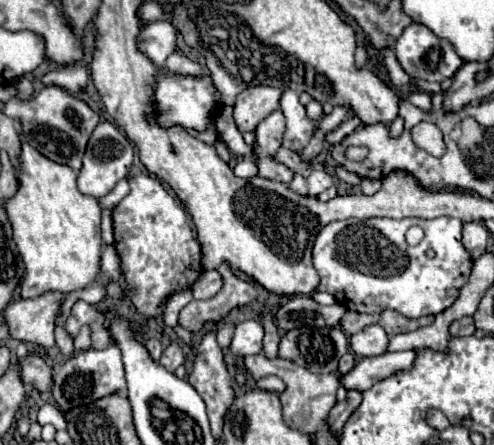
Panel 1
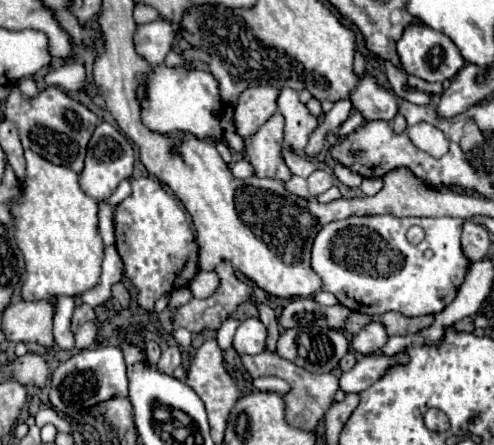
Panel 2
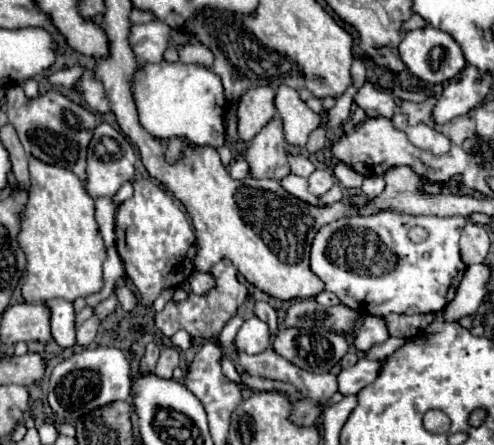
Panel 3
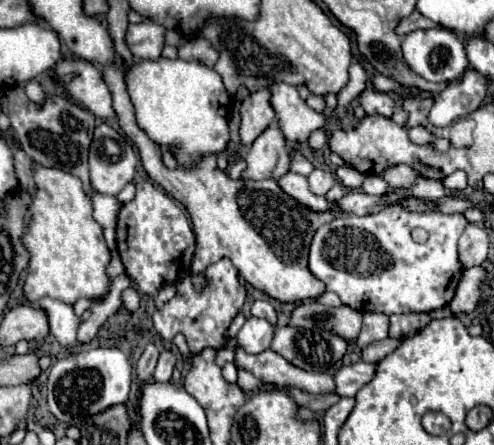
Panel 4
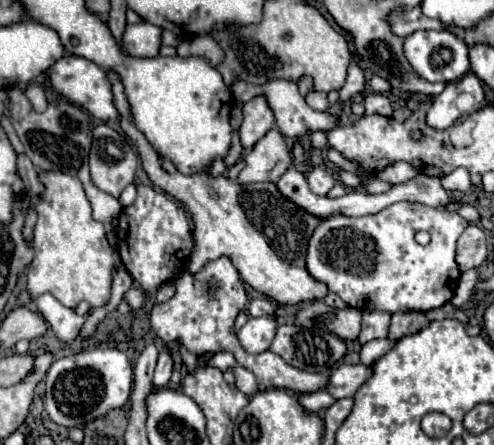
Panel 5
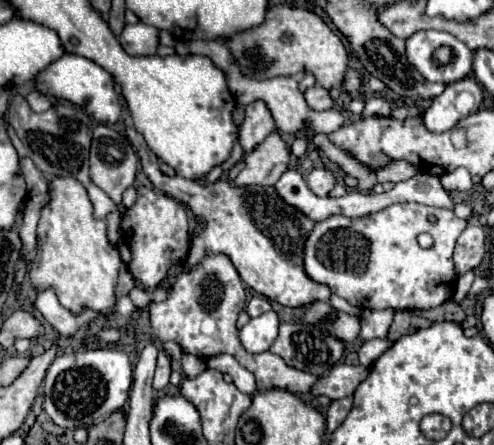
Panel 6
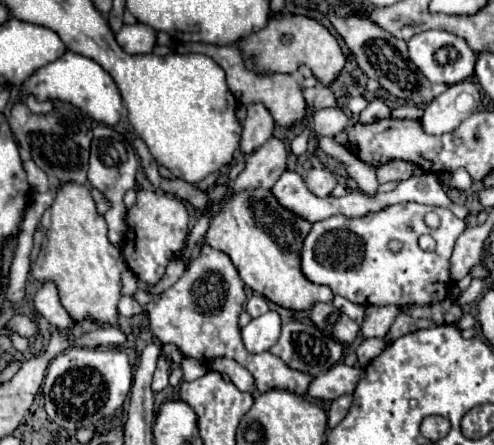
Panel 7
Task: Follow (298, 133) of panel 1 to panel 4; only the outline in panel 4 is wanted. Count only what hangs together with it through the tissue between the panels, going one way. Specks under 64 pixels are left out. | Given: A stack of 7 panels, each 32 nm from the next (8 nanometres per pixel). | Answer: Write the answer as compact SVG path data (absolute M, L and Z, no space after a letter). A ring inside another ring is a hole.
M272 84L268 86L268 90L270 90L270 104L278 118L278 126L290 142L302 144L302 140L306 140L310 132L318 128L326 128L328 118L308 108L308 104L300 97L296 86Z

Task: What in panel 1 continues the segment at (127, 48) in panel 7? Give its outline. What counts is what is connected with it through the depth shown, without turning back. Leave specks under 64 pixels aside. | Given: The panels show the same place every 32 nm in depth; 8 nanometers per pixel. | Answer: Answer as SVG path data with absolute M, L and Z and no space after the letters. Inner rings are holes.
M152 22L140 30L138 48L156 66L164 66L168 54L176 50L176 28L168 22Z

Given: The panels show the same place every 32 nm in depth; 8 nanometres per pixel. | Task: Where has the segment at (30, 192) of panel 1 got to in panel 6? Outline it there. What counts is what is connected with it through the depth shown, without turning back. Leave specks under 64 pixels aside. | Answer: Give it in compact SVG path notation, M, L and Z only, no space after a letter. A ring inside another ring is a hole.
M54 178L50 204L42 208L38 222L38 256L28 276L36 290L54 288L60 304L80 316L84 308L108 318L116 304L118 272L124 268L120 252L106 238L106 222L94 218L86 188L74 178Z

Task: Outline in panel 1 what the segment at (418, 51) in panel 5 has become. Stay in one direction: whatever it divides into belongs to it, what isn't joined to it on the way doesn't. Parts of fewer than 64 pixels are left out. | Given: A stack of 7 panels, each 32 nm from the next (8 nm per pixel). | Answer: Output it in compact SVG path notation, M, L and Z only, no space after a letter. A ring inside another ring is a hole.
M410 24L402 32L402 36L396 40L394 52L396 52L400 66L404 68L404 72L408 76L422 78L422 80L428 80L428 82L442 82L446 78L452 78L456 74L456 70L464 64L464 60L456 54L454 46L448 40L436 36L432 30L428 30L422 24Z

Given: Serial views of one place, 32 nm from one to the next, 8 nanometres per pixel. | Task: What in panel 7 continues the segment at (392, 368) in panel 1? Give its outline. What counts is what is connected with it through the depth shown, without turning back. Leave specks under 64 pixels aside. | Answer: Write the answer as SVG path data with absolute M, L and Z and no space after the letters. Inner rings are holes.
M336 364L328 372L314 376L308 386L308 396L318 400L334 400L342 394L354 392L358 380L364 376L364 368L350 368L346 364Z

